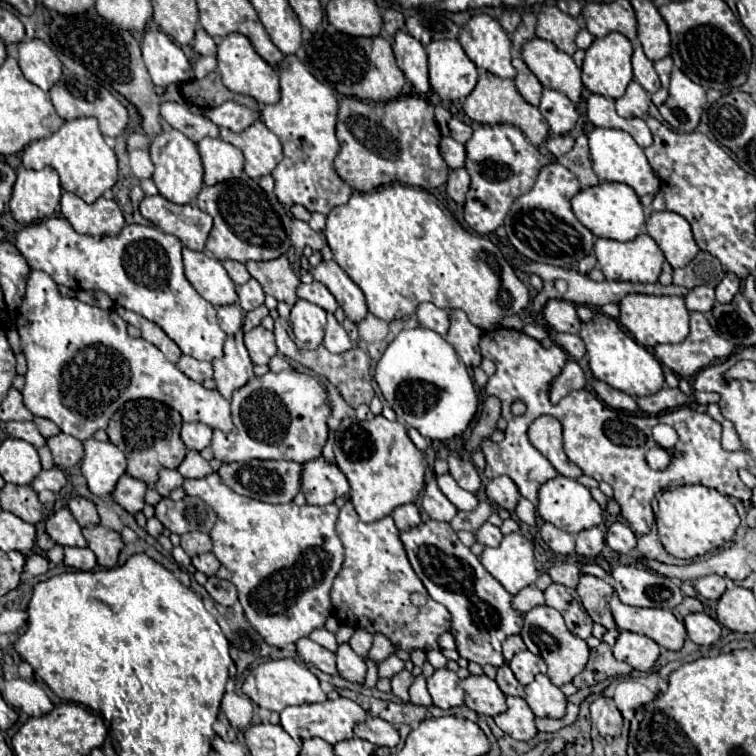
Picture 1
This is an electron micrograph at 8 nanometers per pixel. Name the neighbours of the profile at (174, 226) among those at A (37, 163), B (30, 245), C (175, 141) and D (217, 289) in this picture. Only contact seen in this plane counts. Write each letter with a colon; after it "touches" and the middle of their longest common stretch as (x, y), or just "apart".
A: apart
B: touches (169, 233)
C: touches (173, 202)
D: touches (193, 249)

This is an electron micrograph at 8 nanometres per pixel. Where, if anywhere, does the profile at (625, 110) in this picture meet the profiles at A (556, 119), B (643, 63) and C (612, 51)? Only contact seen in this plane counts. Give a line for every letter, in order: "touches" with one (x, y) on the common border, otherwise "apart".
A: apart
B: touches (641, 86)
C: touches (624, 91)

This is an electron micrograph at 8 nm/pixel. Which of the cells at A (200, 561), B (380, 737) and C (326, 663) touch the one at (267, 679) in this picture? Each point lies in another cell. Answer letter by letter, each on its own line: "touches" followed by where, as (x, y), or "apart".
A: apart
B: apart
C: touches (302, 661)

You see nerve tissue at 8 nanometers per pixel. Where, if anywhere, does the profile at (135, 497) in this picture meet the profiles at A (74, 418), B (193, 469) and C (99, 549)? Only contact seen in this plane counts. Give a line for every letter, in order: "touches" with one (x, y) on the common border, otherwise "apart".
A: apart
B: apart
C: apart

